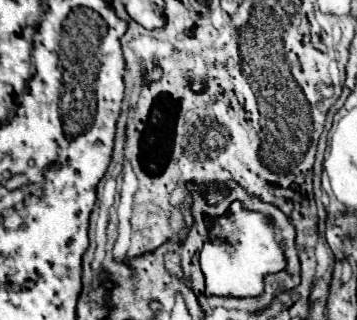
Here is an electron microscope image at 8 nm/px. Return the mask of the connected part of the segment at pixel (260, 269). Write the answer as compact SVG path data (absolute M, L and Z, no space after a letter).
M235 202L235 204L231 204L231 216L229 216L229 218L221 218L221 220L217 220L213 226L211 226L211 220L207 220L207 222L209 222L209 228L211 228L211 236L223 238L225 242L223 242L223 244L221 244L221 242L207 242L207 244L203 246L203 250L201 250L201 270L203 270L205 282L207 282L205 294L215 294L215 296L257 296L257 294L263 292L263 276L265 276L265 274L271 274L271 272L279 272L279 270L285 268L285 256L283 256L283 250L281 250L279 242L275 242L275 238L273 238L273 226L267 222L267 218L265 218L263 214L247 212L247 210L243 210L243 206L241 206L239 202Z

